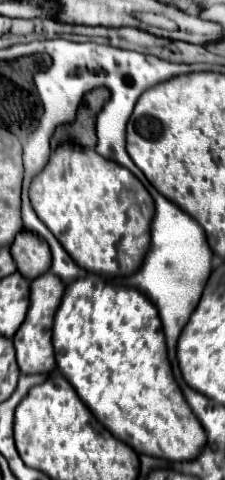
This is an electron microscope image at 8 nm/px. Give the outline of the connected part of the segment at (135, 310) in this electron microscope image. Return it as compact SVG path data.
M88 274L66 288L52 332L58 370L74 386L80 400L90 406L90 412L98 418L98 422L102 422L102 426L114 434L114 438L126 442L138 454L148 454L170 462L196 460L200 456L206 444L206 430L190 410L172 376L158 310L150 306L150 302L146 302L138 290L110 286L100 276Z

